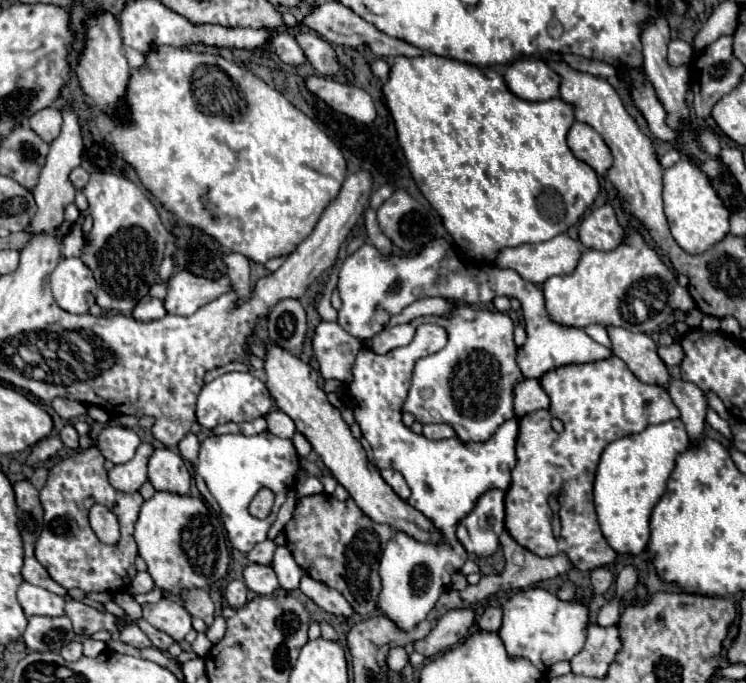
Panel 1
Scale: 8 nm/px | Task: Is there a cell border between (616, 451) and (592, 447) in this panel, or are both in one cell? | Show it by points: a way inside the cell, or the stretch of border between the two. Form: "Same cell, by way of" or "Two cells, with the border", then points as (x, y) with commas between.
Two cells, with the border (594, 503), (594, 479), (602, 451), (606, 448), (606, 445), (616, 441), (616, 439), (641, 433), (648, 425), (663, 423)

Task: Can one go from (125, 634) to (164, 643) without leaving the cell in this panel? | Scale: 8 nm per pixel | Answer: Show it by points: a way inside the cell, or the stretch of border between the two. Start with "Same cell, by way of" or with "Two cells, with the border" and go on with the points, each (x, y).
Two cells, with the border (133, 624), (142, 629), (152, 642), (152, 646)

